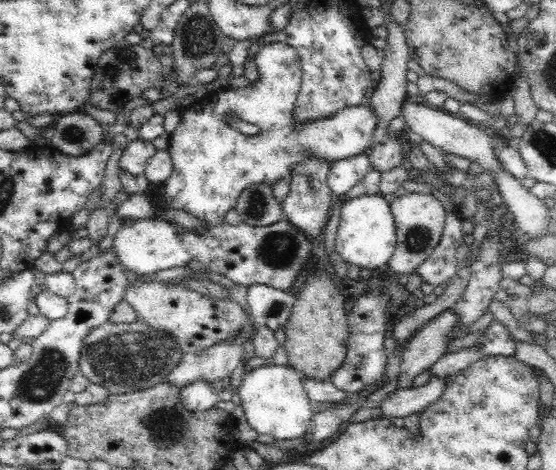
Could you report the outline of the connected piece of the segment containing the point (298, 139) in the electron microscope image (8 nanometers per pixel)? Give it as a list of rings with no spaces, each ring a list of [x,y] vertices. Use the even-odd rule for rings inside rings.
[[[274,42],[260,47],[254,57],[259,74],[258,79],[244,88],[224,89],[206,100],[196,100],[184,109],[180,124],[170,134],[169,147],[174,168],[170,178],[159,185],[151,186],[148,196],[155,200],[156,207],[168,205],[178,210],[190,212],[192,216],[208,225],[224,222],[225,213],[234,209],[238,196],[248,184],[265,182],[274,184],[278,178],[289,177],[294,164],[302,162],[310,156],[321,157],[322,160],[334,162],[350,156],[356,156],[366,150],[373,140],[373,132],[379,118],[371,106],[358,105],[343,108],[340,112],[313,123],[294,122],[294,102],[301,86],[302,67],[298,51],[285,42]],[[234,118],[242,122],[254,124],[260,132],[254,136],[246,136],[231,127],[229,122]]]

